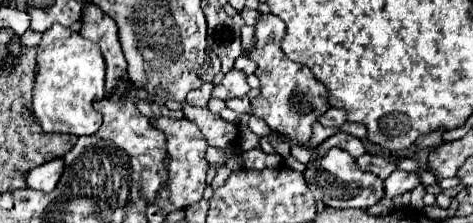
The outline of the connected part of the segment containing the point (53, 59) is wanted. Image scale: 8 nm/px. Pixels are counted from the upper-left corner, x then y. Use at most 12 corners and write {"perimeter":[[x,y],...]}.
{"perimeter":[[53,24],[37,48],[45,132],[95,134],[101,48]]}

